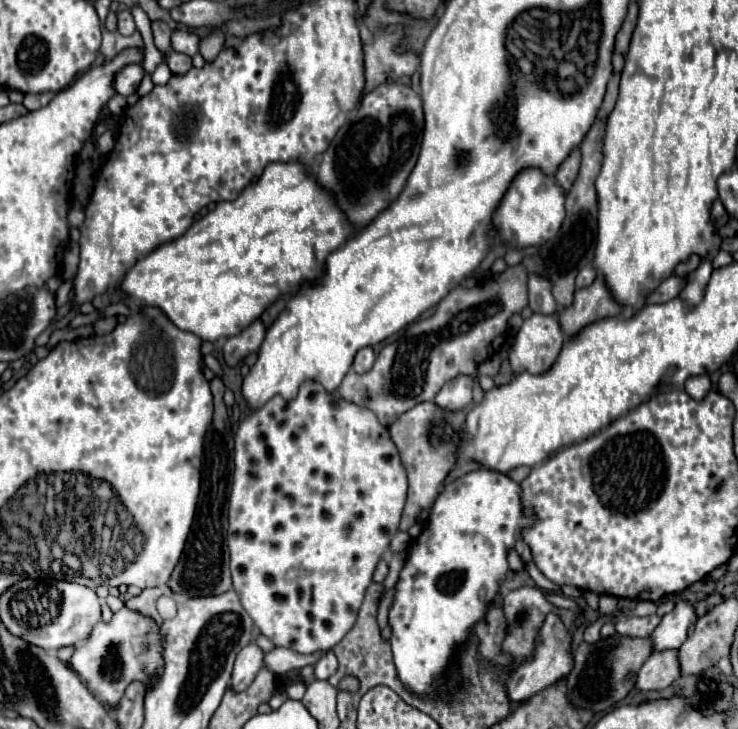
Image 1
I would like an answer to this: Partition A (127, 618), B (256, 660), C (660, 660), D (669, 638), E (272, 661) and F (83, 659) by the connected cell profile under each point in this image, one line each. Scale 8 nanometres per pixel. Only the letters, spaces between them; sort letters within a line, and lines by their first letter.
A F
B
C
D
E

